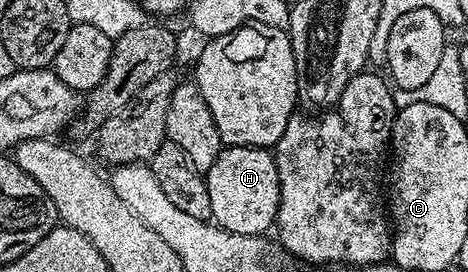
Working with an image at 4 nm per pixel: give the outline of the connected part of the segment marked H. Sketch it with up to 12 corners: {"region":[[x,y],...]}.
{"region":[[222,146],[204,172],[218,227],[264,236],[276,224],[272,150]]}

